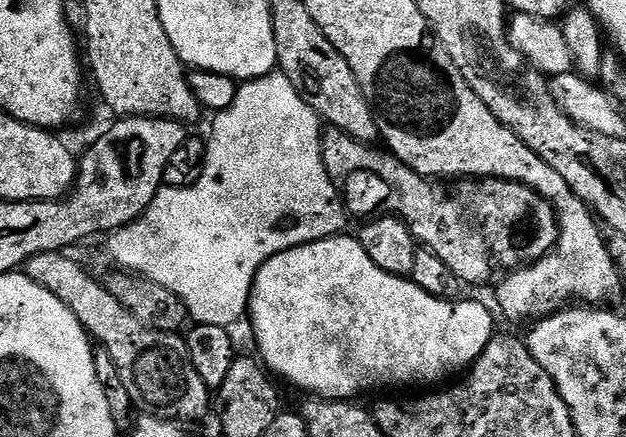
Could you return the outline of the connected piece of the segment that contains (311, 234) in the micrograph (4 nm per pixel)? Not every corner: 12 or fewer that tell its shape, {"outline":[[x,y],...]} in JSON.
{"outline":[[276,70],[214,117],[203,173],[106,237],[195,324],[349,221],[321,117]]}

